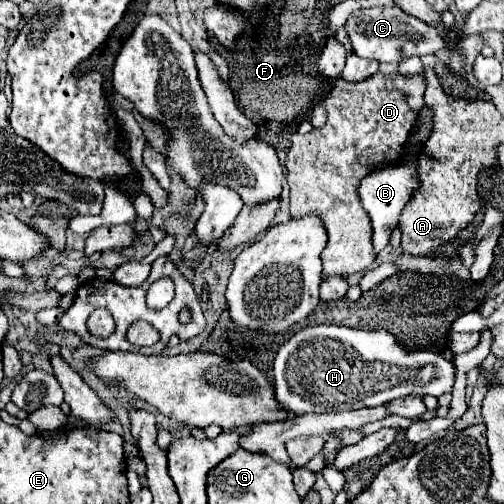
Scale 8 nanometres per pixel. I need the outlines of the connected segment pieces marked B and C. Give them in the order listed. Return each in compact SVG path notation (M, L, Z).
M412 161L408 165L398 165L398 167L386 167L386 169L374 171L374 175L364 177L358 187L362 205L368 211L372 227L374 227L374 251L376 253L380 253L390 243L392 231L398 227L398 219L400 219L404 205L412 199L416 189L420 189L420 179L416 175L416 169L418 169L418 161Z
M372 7L372 9L358 9L346 19L346 35L350 41L352 51L364 59L376 61L402 61L408 57L424 57L444 49L448 43L432 31L432 27L424 25L420 19L412 19L412 15L404 15L400 7Z

